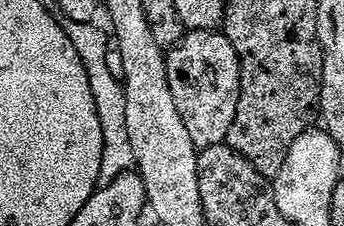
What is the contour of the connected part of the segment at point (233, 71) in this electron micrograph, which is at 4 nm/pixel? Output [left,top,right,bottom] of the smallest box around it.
[165,30,239,148]

